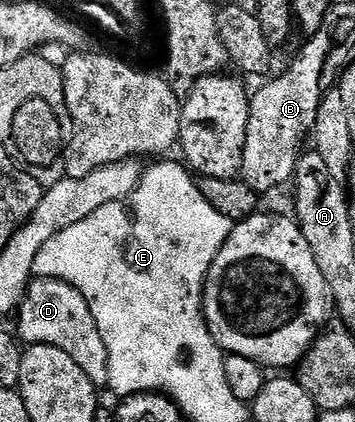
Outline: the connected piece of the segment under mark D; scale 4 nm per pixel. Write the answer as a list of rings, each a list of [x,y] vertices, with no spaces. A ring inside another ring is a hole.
[[[35,277],[23,294],[23,300],[19,302],[18,317],[18,336],[28,346],[52,345],[65,351],[65,355],[69,355],[69,359],[73,359],[73,363],[77,363],[77,367],[81,367],[81,371],[89,375],[95,386],[106,386],[109,379],[109,359],[105,343],[101,339],[101,333],[97,331],[97,323],[93,319],[93,313],[89,311],[89,305],[73,286],[58,279]]]

